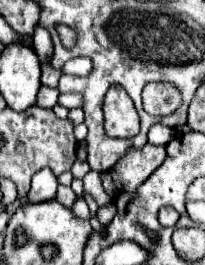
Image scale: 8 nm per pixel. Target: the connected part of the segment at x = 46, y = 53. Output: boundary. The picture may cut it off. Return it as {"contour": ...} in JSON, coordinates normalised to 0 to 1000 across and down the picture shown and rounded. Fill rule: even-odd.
{"contour":[[[215,106],[166,113],[166,189],[176,189],[195,234],[234,234],[254,211],[254,151]]]}

